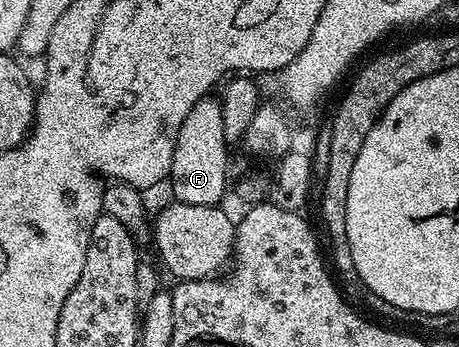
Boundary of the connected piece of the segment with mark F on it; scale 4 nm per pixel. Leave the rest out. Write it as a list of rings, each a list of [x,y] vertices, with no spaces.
[[[205,98],[199,100],[186,114],[186,122],[182,122],[182,130],[178,130],[178,142],[174,142],[174,162],[172,163],[172,174],[170,185],[177,201],[181,204],[190,206],[210,206],[219,205],[220,199],[224,196],[224,191],[229,191],[230,180],[228,184],[228,152],[230,146],[226,142],[226,134],[222,130],[222,106],[219,99]]]

